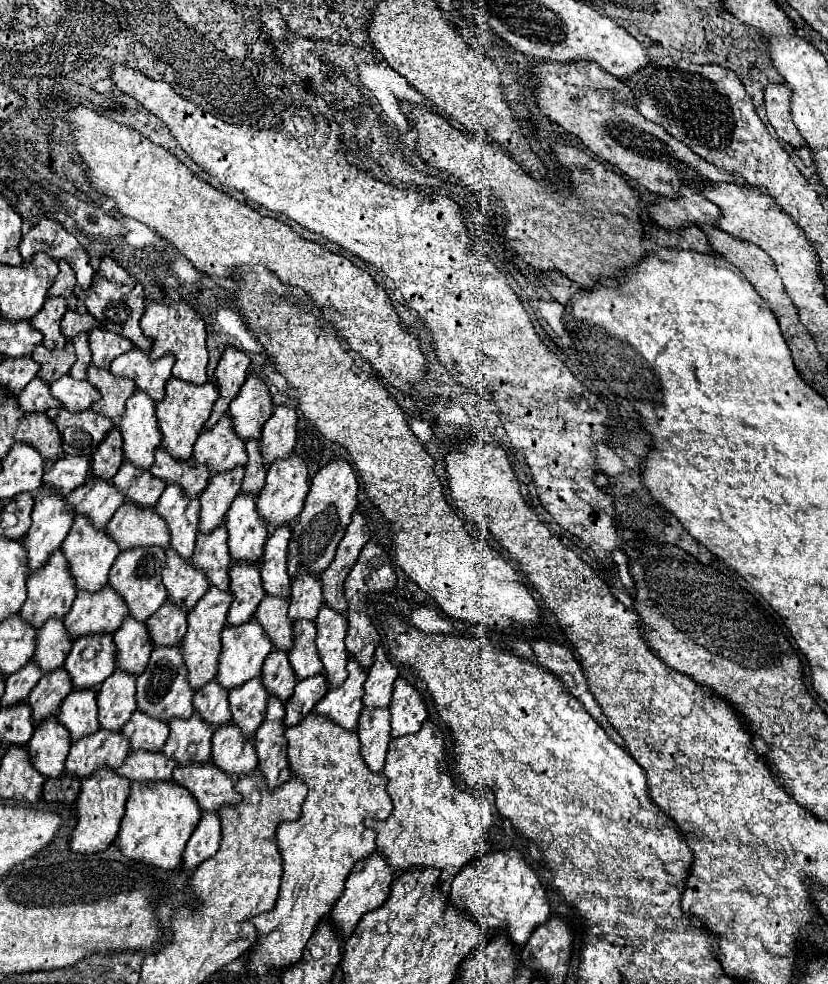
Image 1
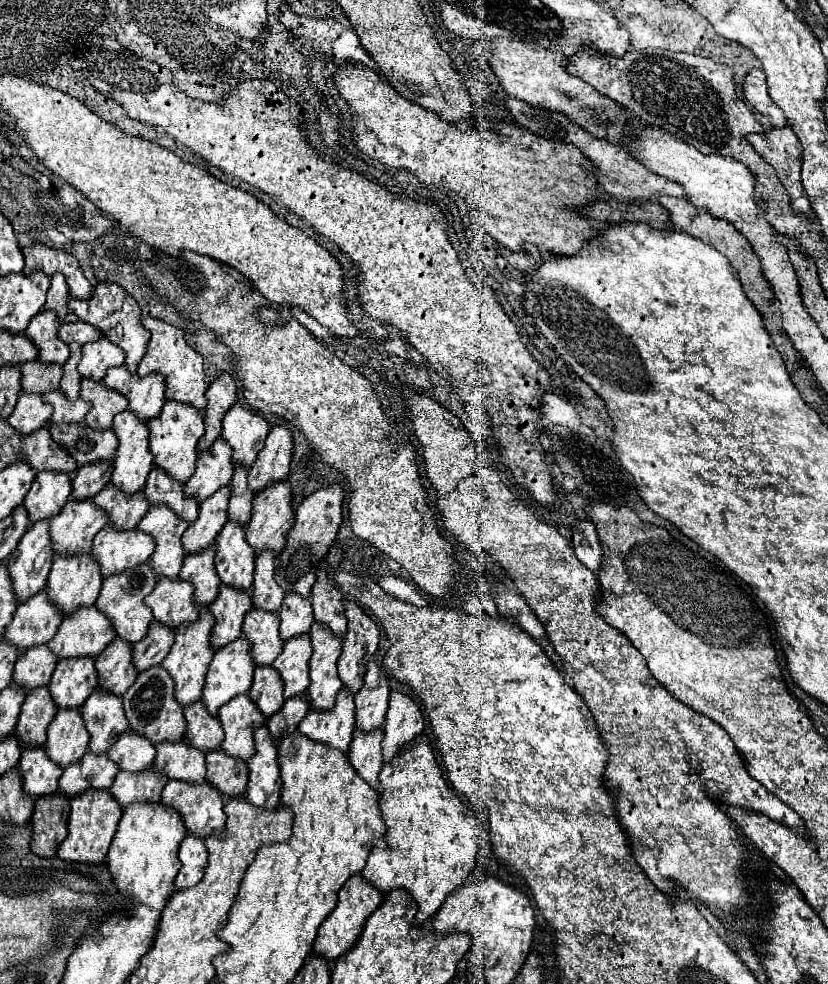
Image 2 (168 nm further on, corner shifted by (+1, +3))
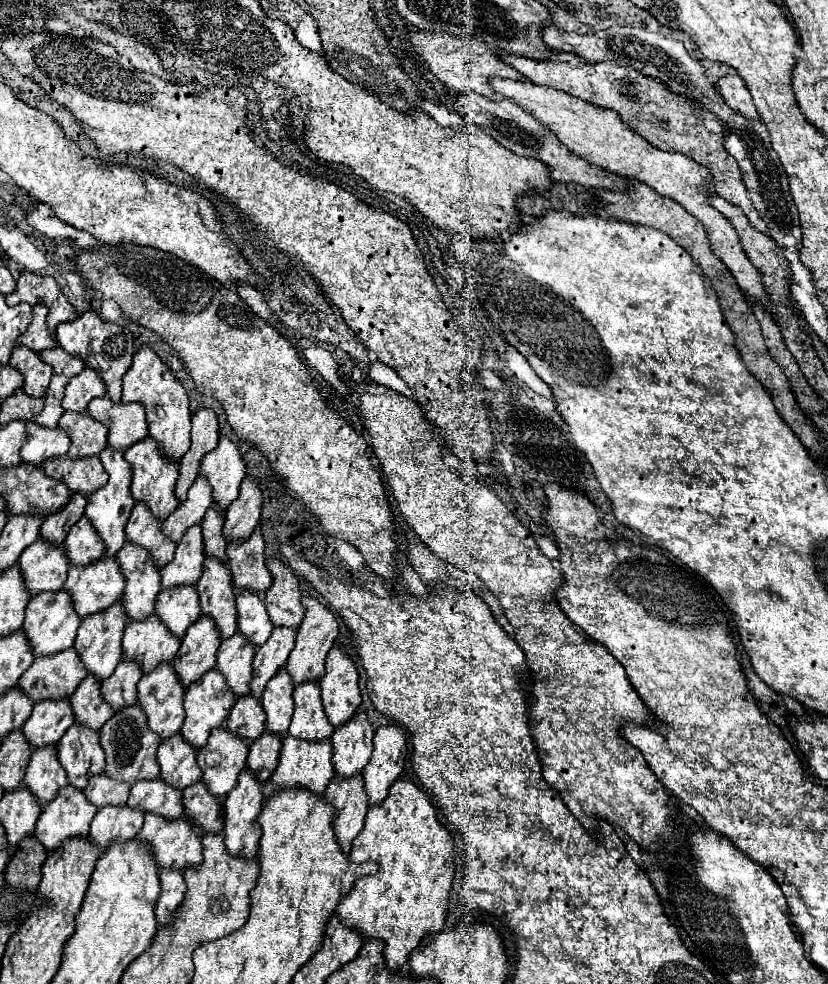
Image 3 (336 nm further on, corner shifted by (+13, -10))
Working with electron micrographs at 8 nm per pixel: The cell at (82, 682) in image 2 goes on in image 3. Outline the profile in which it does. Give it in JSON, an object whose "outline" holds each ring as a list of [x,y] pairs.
{"outline":[[[68,699],[42,701],[34,705],[30,719],[24,723],[22,733],[32,747],[58,745],[60,737],[74,723],[72,707]]]}

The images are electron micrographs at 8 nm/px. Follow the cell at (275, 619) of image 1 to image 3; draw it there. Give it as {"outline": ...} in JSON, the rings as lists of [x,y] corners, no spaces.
{"outline":[[[242,633],[224,639],[216,651],[216,667],[224,675],[234,697],[250,693],[254,651],[256,647],[250,645]]]}

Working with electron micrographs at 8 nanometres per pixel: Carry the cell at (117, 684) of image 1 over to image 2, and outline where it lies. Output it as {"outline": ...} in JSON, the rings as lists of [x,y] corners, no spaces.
{"outline":[[[96,688],[90,694],[82,706],[82,718],[90,732],[88,748],[96,754],[106,752],[118,740],[118,736],[128,730],[122,696],[108,694],[108,690]]]}

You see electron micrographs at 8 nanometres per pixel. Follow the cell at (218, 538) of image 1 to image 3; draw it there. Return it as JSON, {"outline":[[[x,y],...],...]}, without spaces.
{"outline":[[[194,587],[164,589],[156,597],[154,613],[178,639],[184,637],[186,629],[200,619],[200,605]]]}

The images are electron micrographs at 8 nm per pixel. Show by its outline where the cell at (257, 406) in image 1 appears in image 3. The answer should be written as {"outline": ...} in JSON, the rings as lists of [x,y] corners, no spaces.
{"outline":[[[220,437],[218,447],[202,459],[200,475],[210,483],[218,511],[226,511],[238,497],[240,483],[246,477],[244,467],[246,465],[238,447],[228,437]]]}

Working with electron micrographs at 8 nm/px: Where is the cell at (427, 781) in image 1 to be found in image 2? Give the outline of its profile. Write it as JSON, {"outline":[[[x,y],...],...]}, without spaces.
{"outline":[[[426,734],[406,742],[390,764],[384,762],[380,784],[380,810],[386,822],[384,842],[388,844],[388,850],[372,850],[362,874],[382,892],[400,886],[406,888],[418,904],[416,922],[422,924],[474,869],[481,850],[478,818],[446,784]]]}

